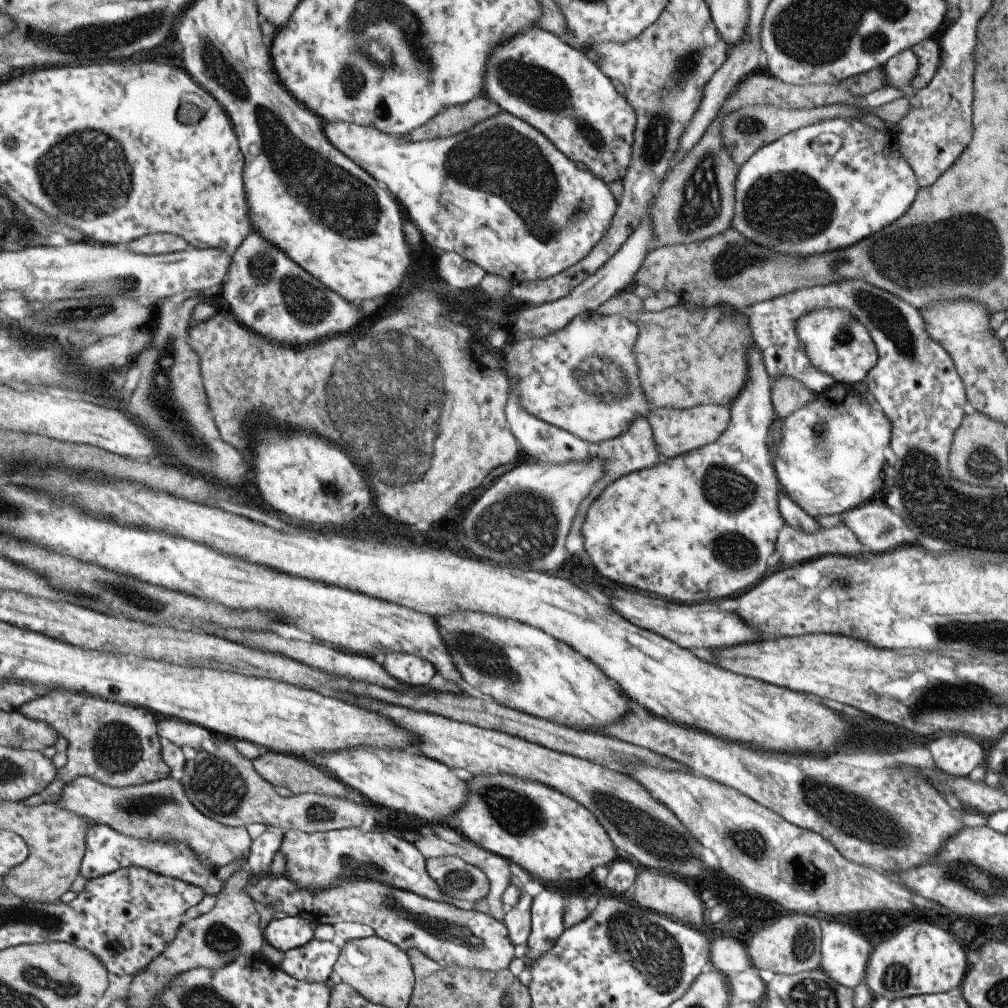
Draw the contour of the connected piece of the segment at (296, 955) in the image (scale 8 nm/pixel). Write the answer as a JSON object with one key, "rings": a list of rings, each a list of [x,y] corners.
{"rings":[[[315,938],[301,948],[294,948],[284,954],[280,967],[300,981],[324,983],[331,978],[338,961],[342,943],[320,941]]]}

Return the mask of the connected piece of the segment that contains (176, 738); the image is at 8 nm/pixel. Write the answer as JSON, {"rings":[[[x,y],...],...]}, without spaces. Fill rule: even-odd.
{"rings":[[[173,717],[159,722],[159,733],[161,737],[168,738],[180,747],[190,746],[197,752],[203,750],[205,740],[216,741],[219,738],[203,725]]]}

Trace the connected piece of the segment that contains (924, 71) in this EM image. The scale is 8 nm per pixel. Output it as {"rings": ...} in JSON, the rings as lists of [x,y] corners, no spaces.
{"rings":[[[929,37],[914,44],[910,49],[917,59],[917,70],[910,82],[910,86],[916,92],[925,88],[933,78],[940,61],[940,46],[937,37]]]}

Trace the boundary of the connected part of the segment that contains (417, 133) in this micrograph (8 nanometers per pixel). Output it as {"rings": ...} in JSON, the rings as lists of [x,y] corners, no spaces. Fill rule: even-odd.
{"rings":[[[479,94],[460,105],[449,105],[432,116],[424,125],[409,132],[412,141],[447,138],[472,128],[474,124],[500,113],[497,104]]]}

